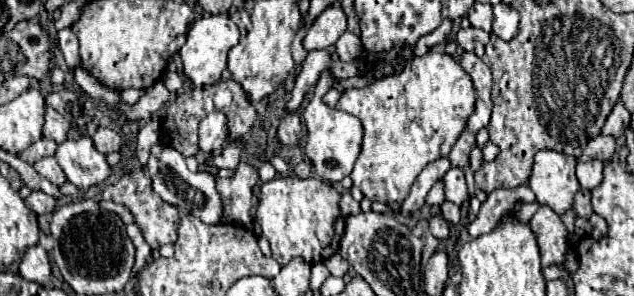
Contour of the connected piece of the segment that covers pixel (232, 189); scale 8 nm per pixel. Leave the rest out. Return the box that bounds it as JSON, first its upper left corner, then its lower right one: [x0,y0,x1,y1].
[217,162,257,228]

